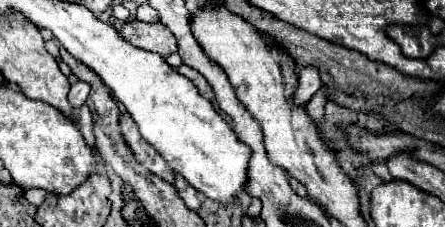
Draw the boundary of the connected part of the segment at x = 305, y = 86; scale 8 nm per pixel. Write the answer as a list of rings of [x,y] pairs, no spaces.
[[[300,69],[300,89],[294,93],[294,101],[298,105],[306,105],[310,97],[320,89],[320,75],[316,69]]]

